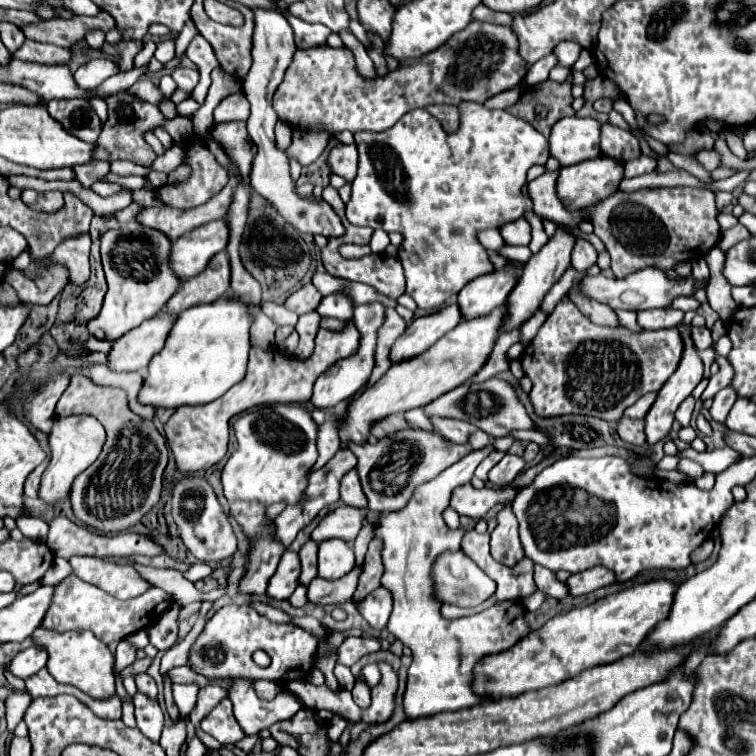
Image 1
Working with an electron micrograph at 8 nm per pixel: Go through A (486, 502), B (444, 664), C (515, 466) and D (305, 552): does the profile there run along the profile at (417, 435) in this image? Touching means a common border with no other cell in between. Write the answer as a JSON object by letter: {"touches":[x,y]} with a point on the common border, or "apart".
{"A":"apart","B":{"touches":[423,484]},"C":"apart","D":"apart"}

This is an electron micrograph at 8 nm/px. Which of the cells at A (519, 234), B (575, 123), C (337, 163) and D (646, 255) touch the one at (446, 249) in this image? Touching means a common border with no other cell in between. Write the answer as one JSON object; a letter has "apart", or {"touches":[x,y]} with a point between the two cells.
{"A":{"touches":[510,221]},"B":{"touches":[548,147]},"C":{"touches":[357,161]},"D":{"touches":[531,201]}}

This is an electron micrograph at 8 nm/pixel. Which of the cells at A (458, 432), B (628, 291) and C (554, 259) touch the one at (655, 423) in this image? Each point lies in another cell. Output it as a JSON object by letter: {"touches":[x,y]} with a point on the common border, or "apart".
{"A":"apart","B":"apart","C":"apart"}

